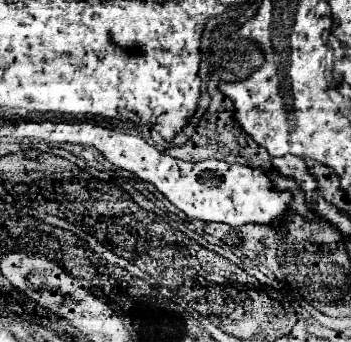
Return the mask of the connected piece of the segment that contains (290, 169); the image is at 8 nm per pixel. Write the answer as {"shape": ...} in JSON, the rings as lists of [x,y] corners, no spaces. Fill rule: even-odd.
{"shape":[[[287,154],[287,156],[281,156],[281,158],[273,158],[273,168],[279,174],[283,174],[283,176],[295,178],[301,184],[301,188],[305,190],[307,202],[313,204],[313,196],[315,196],[315,190],[317,190],[317,178],[309,172],[309,168],[305,166],[303,158],[293,156],[293,154]]]}

